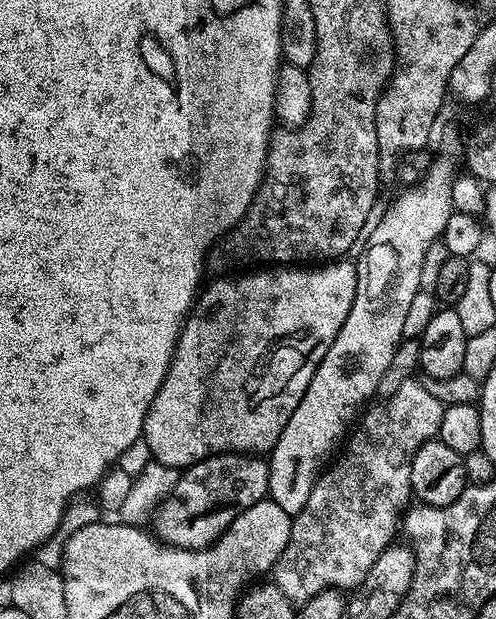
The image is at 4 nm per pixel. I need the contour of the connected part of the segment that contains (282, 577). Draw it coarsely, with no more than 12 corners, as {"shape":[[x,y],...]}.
{"shape":[[416,378],[369,407],[270,573],[355,590],[398,536],[446,405]]}

